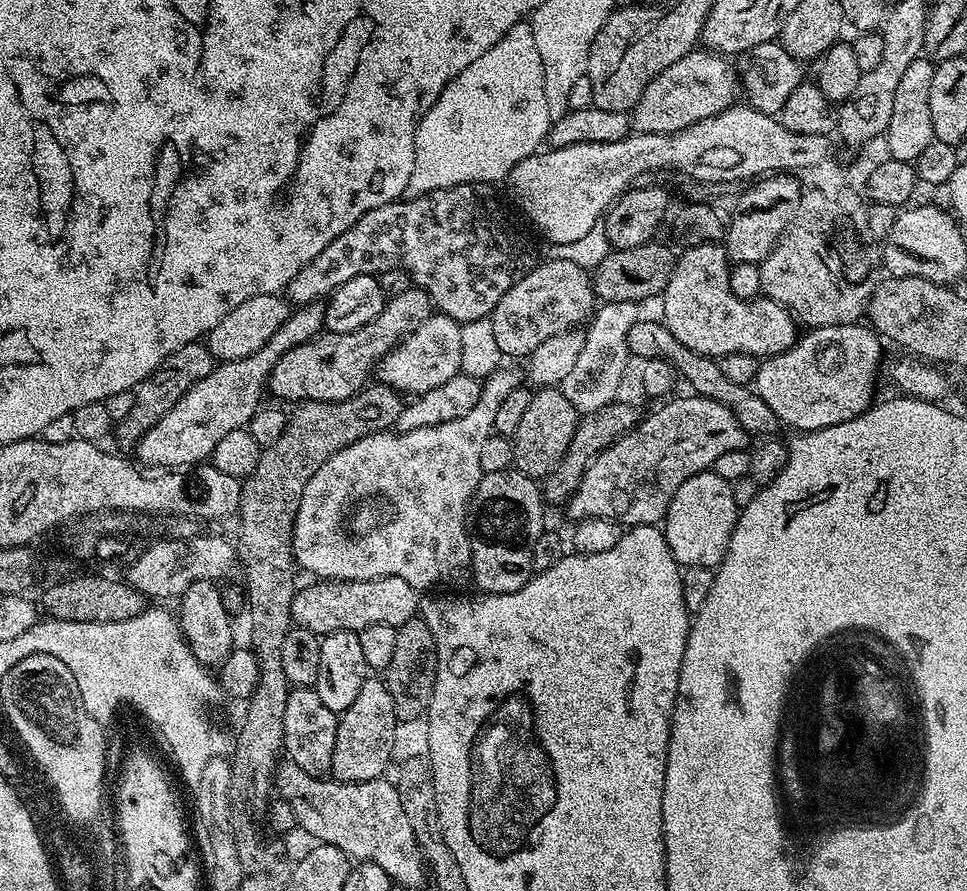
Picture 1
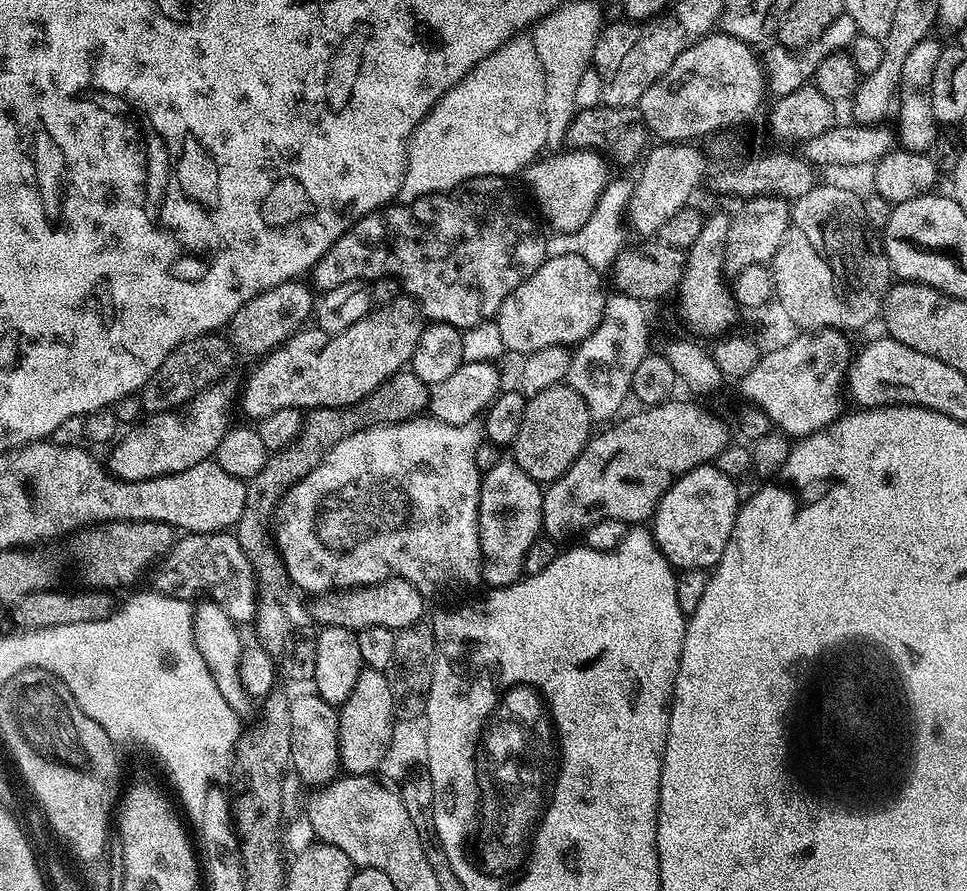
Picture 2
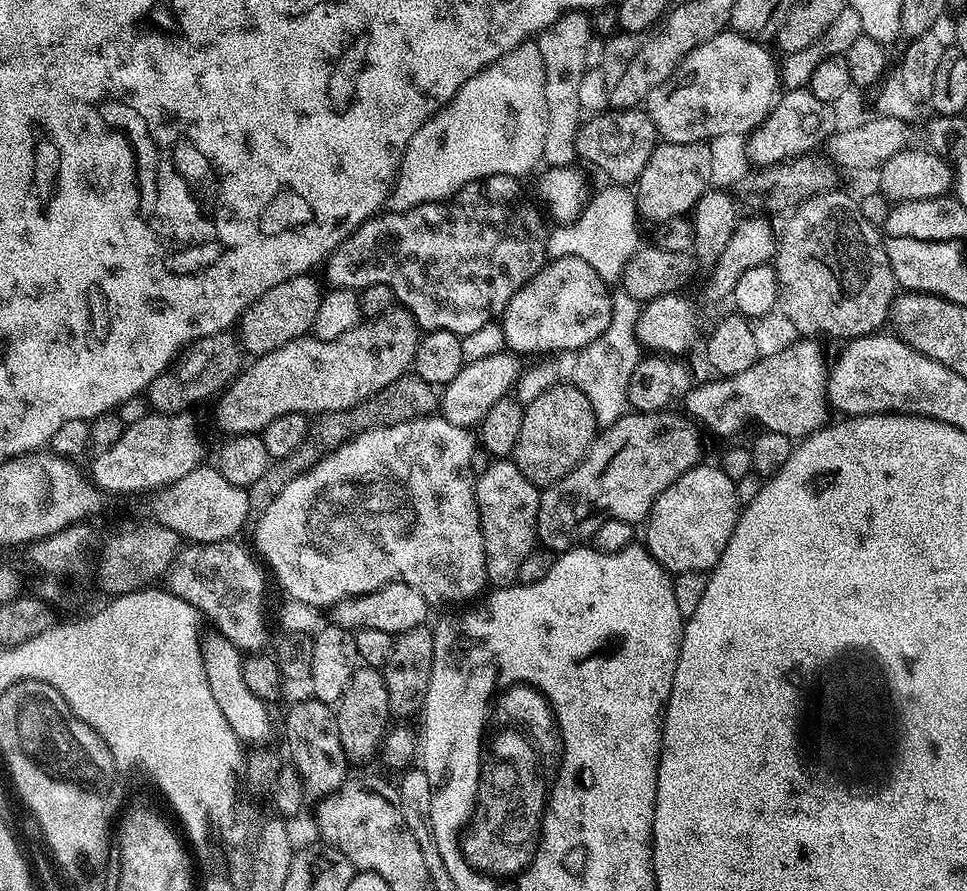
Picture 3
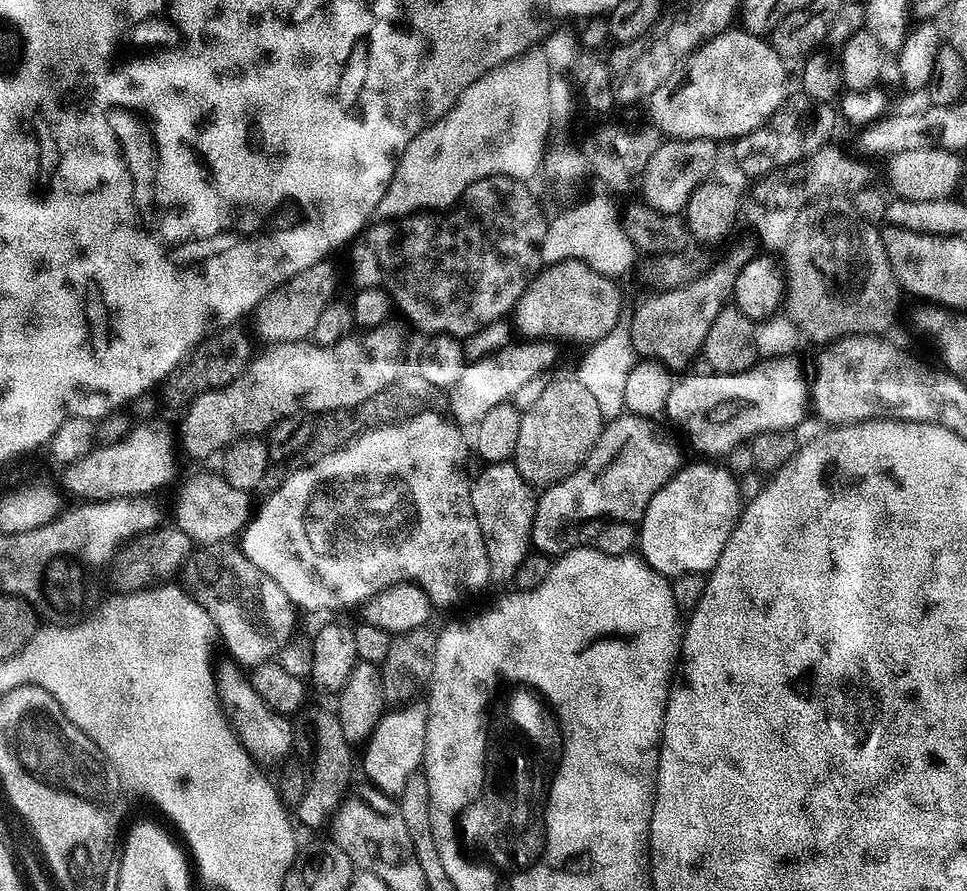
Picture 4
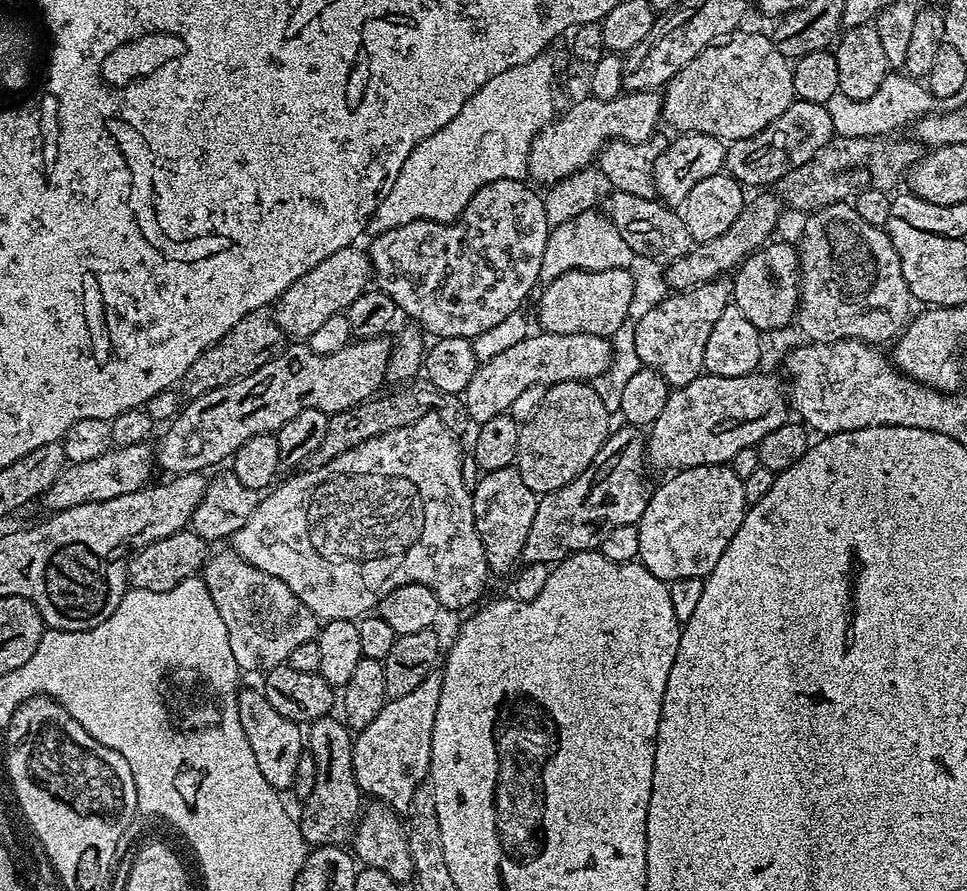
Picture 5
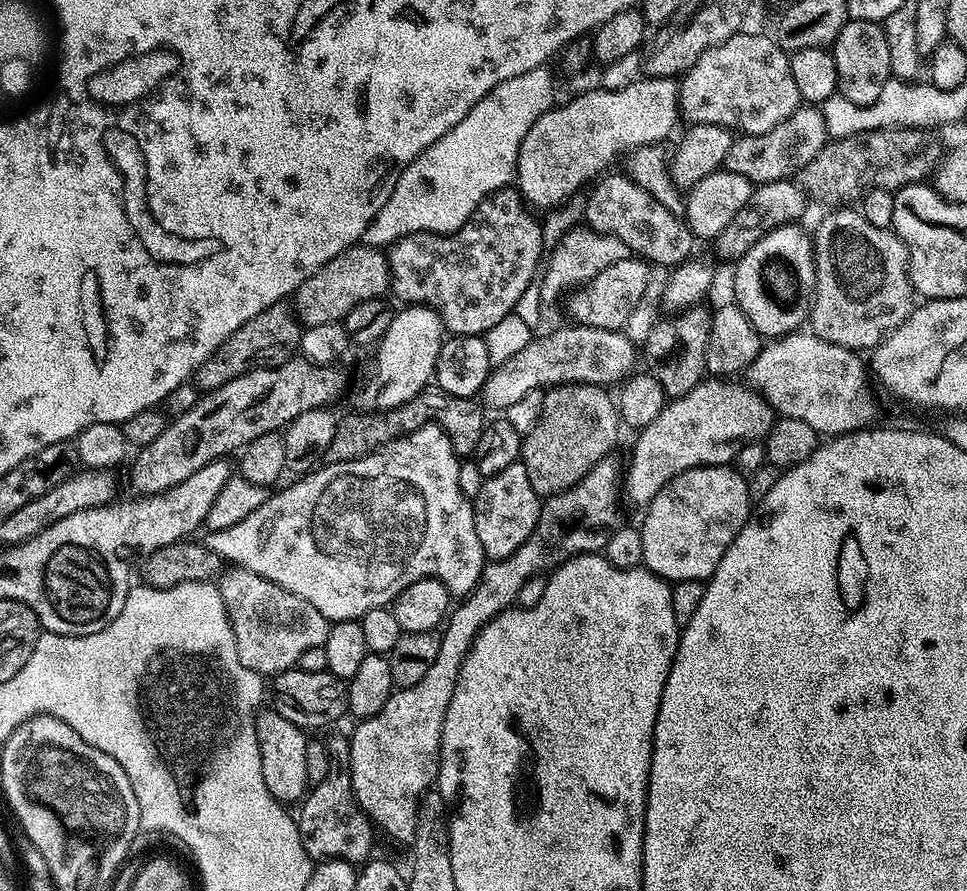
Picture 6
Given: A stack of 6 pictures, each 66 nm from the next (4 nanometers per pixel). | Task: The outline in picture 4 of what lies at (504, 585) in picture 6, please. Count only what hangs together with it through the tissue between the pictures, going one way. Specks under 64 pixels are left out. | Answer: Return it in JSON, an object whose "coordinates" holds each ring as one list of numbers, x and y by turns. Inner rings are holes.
{"coordinates":[[625,414,607,421,600,432,598,442,592,452,584,459,584,465,574,474,562,478,557,484,550,484,537,495,534,522,532,523,532,548,538,552,545,552,548,556,559,558,566,552,573,552,575,548,591,545,594,540,594,523,604,521,626,522,636,524,646,514,646,506,650,506,650,498,675,472,680,471,680,444,664,428,656,425,655,419,646,416],[388,710,381,718,372,737,363,747,364,772,368,780,376,788,389,792,392,798,399,797,402,786,406,786,406,778,421,771,426,746,426,728,428,726,427,711,408,712,412,710]]}

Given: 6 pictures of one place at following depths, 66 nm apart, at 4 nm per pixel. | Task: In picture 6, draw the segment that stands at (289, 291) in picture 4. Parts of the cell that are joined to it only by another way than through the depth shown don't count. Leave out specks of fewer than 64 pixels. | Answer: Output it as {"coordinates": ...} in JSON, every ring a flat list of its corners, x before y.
{"coordinates":[[361,242,348,248,342,254,338,254,333,260,327,260,302,286,294,293,294,315,304,328,310,326,326,326,326,322,340,322,350,314,359,303,366,302,367,299,383,297,384,291,389,291,390,277,388,275,388,257,379,248,370,248]]}

